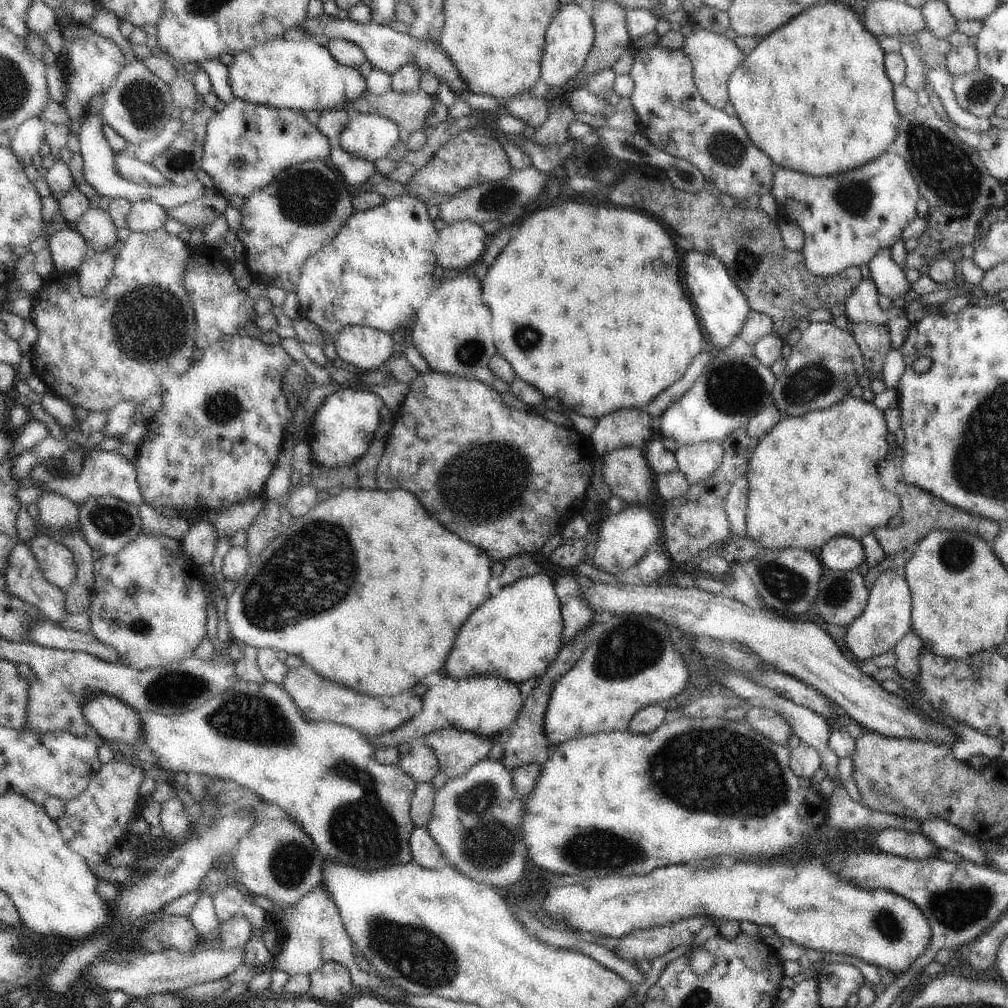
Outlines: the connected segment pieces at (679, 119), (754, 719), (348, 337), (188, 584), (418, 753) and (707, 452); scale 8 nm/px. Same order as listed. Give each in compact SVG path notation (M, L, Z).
M660 46L634 51L634 65L629 76L634 82L630 96L632 105L640 118L639 132L653 145L671 156L685 159L700 170L707 186L716 192L726 193L744 204L753 194L768 194L772 188L774 172L779 168L756 144L748 138L748 132L736 115L730 116L725 110L718 110L700 95L693 80L692 62L680 48L668 50Z
M749 707L746 718L752 727L781 745L786 745L794 735L790 725L775 710L763 707Z
M346 326L334 343L335 352L347 364L370 372L394 356L390 334L368 326Z
M140 532L138 538L121 552L101 558L102 568L96 573L96 600L90 608L90 631L99 642L116 650L125 666L142 671L150 666L181 662L193 657L198 644L208 636L206 576L201 567L182 552L180 542L182 540L169 536L150 536Z
M419 741L411 744L410 752L401 759L399 766L417 784L431 783L440 771L435 752Z
M704 444L679 447L674 457L677 469L692 486L706 482L720 468L724 454L721 444Z

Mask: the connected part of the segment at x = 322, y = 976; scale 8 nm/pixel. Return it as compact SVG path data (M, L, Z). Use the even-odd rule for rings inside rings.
M326 962L310 975L309 996L328 1005L338 1004L352 988L348 967L339 962Z

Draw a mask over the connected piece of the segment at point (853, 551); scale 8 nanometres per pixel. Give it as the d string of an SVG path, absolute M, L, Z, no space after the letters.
M852 537L833 538L817 553L824 568L840 572L858 570L866 558L862 541Z

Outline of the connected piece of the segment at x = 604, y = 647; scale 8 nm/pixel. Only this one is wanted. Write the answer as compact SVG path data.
M641 614L612 615L606 618L596 640L553 686L543 720L547 743L556 748L570 739L596 733L626 731L632 717L640 709L677 698L684 689L689 674L680 652L670 644L670 629L663 622Z

